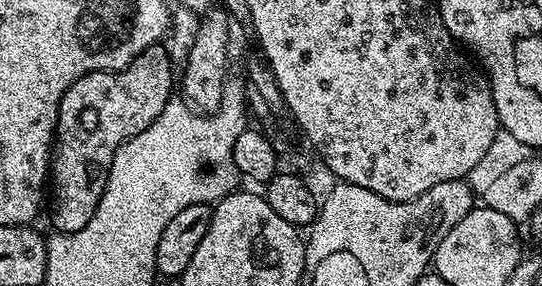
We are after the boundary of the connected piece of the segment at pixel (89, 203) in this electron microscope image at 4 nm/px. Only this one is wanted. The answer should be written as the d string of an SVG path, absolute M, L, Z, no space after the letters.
M155 45L144 49L124 69L119 71L93 71L80 77L64 93L58 110L58 130L56 142L52 147L52 191L54 187L54 212L50 219L54 222L53 230L59 235L76 233L92 221L92 213L96 213L96 205L100 205L100 197L104 193L106 172L112 165L112 157L116 149L124 141L136 137L136 133L144 133L156 117L168 105L168 101L176 91L176 67L170 61L170 54L165 46Z

